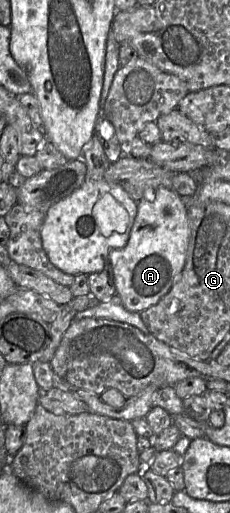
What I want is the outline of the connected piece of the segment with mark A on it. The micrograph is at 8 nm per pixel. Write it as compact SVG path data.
M147 188L144 197L138 201L138 211L127 245L109 253L109 264L113 271L116 294L123 306L131 312L142 312L157 304L172 288L183 271L190 242L188 209L181 196L173 189Z

